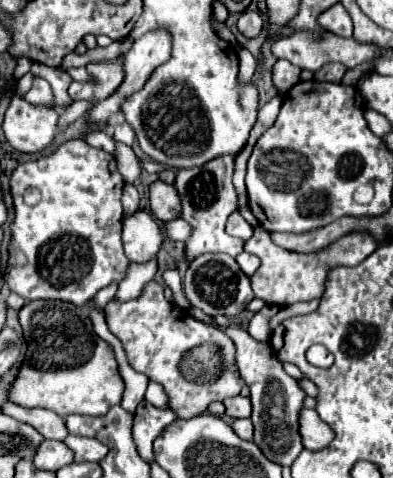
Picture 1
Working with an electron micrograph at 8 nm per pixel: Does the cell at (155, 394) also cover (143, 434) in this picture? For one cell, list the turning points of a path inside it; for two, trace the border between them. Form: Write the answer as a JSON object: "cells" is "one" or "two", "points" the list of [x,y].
{"cells":"two","points":[[145,399],[156,408],[170,409]]}

